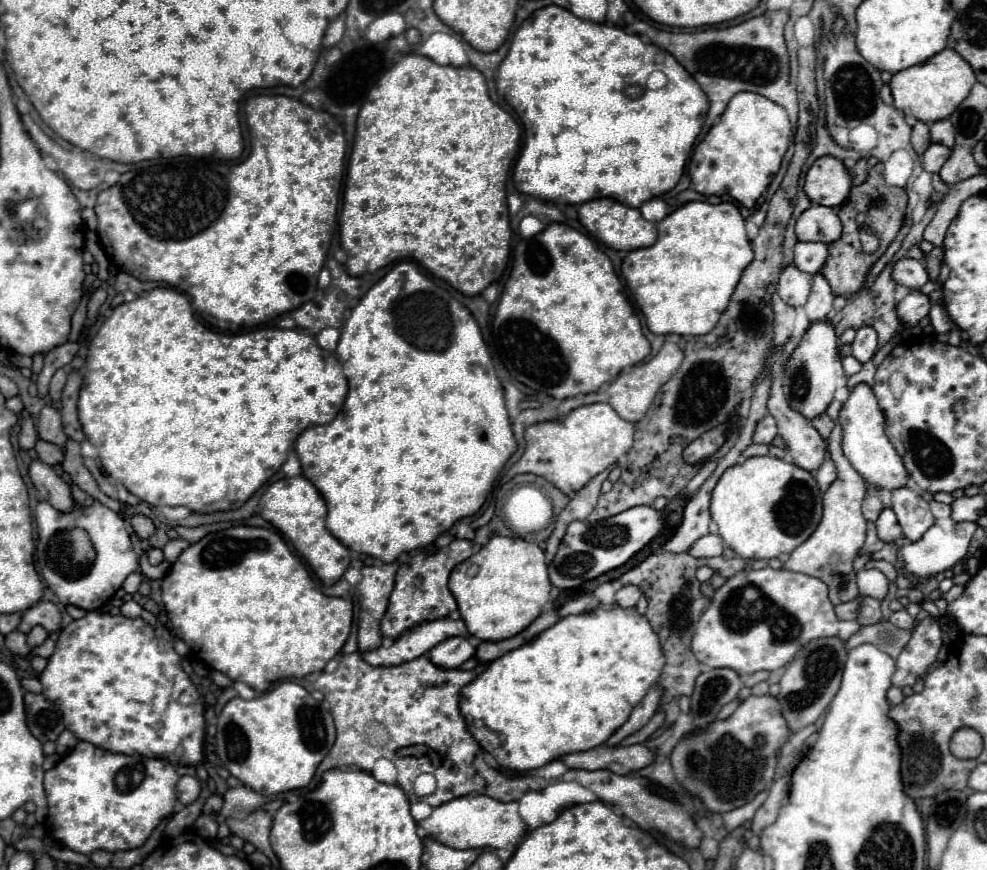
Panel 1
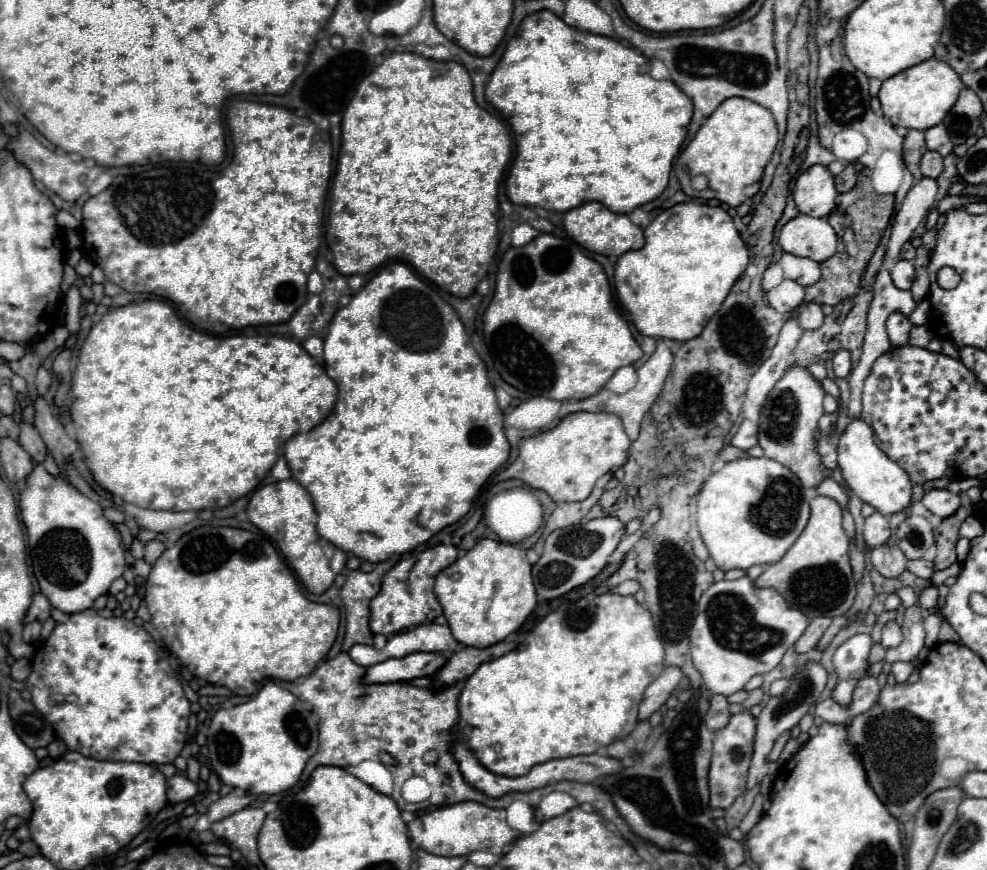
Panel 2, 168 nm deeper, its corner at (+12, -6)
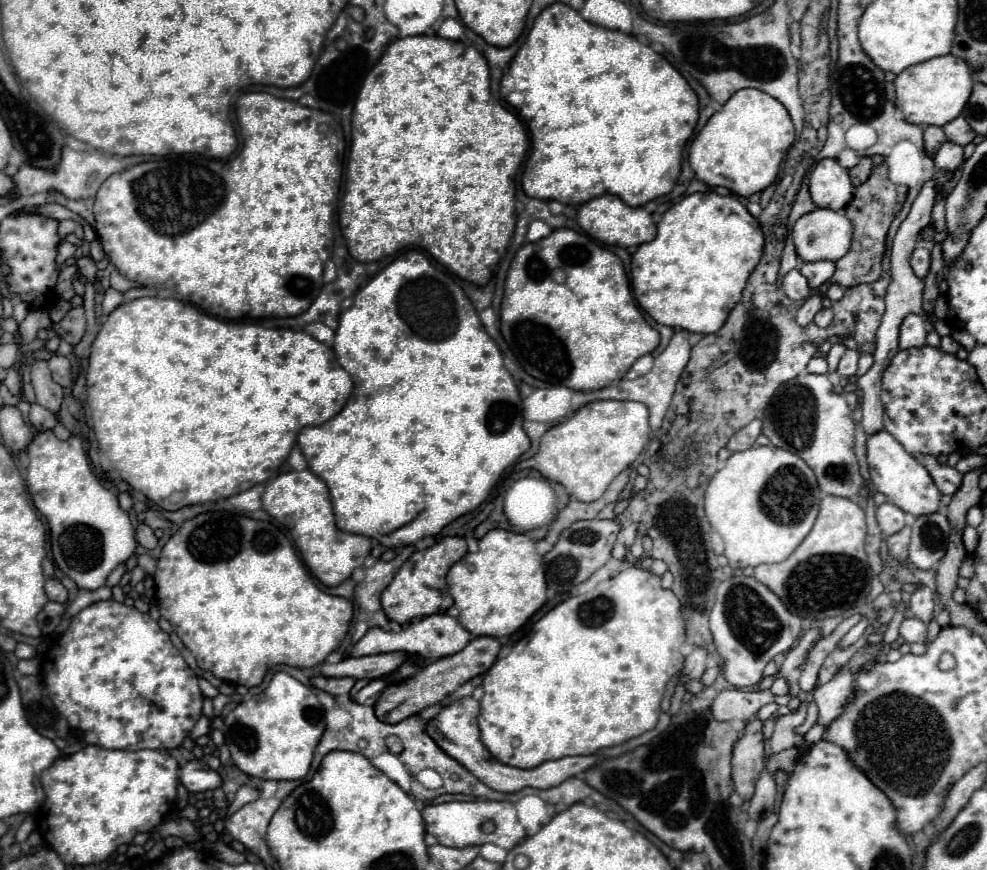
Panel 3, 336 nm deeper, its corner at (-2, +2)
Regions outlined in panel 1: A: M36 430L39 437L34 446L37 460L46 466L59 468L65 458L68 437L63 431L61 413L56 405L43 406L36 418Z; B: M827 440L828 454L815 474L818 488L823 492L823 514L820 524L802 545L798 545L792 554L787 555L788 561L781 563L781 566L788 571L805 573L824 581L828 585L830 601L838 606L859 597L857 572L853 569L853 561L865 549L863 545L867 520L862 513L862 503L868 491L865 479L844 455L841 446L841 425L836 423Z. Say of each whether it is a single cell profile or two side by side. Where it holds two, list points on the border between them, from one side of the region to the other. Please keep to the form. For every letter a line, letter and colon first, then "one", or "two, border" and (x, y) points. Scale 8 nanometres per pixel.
A: two, border (38, 438), (52, 442), (64, 452)
B: two, border (828, 453), (835, 467), (836, 476), (824, 492)

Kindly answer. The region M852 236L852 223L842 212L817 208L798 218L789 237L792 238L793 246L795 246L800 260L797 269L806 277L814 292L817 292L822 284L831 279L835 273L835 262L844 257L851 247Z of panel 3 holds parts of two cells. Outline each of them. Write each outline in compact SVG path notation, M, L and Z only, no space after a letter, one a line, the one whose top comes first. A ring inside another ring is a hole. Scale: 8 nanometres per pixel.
M817 208L810 213L805 213L798 218L789 237L792 238L793 246L800 261L822 261L828 260L836 262L851 247L853 236L853 226L851 221L842 212L832 211L832 209Z
M828 260L800 261L797 269L806 277L810 288L817 292L819 287L830 280L835 273L835 262Z

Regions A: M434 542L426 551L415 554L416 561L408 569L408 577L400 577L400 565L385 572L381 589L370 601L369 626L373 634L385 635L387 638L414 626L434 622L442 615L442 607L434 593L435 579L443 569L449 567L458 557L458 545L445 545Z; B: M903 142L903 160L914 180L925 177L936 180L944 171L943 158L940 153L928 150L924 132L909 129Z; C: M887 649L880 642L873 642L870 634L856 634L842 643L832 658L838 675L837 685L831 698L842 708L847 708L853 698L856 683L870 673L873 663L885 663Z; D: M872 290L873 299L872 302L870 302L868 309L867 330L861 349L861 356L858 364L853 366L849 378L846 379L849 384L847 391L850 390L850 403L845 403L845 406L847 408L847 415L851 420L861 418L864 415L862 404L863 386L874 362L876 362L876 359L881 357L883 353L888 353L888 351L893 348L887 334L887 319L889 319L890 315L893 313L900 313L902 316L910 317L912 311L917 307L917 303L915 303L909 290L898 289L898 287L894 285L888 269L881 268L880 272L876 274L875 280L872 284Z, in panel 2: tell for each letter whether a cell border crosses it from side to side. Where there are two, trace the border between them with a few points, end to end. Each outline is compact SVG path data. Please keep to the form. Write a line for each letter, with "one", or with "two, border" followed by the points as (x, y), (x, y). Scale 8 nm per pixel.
A: one
B: two, border (929, 150), (919, 160), (919, 169), (923, 177)
C: two, border (873, 642), (866, 657), (866, 662), (871, 667)
D: one

